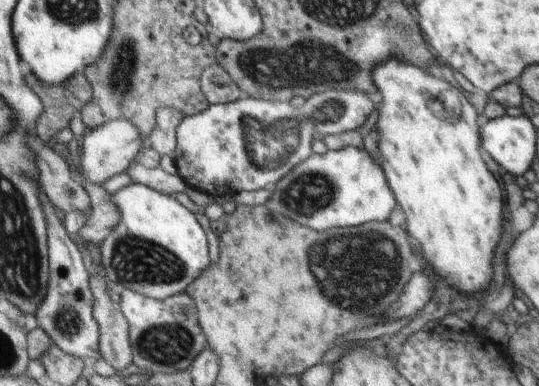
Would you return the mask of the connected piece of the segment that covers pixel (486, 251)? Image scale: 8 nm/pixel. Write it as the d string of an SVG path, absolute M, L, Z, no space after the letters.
M390 57L379 68L375 68L373 72L373 83L375 83L378 93L381 95L381 102L379 103L379 116L375 123L379 130L380 138L377 142L379 154L381 154L381 167L385 173L389 187L393 190L394 196L397 199L403 214L405 215L405 228L413 246L419 247L423 260L429 264L429 268L435 272L435 276L443 278L449 282L451 288L455 288L461 294L475 294L475 292L483 292L489 286L491 274L493 274L493 250L501 238L501 190L499 184L495 182L495 178L489 174L489 170L485 170L485 162L481 158L479 152L479 143L481 137L479 136L479 127L477 126L477 114L473 110L473 106L463 98L463 94L455 88L441 82L433 76L423 74L423 71L413 65L408 65L403 62L401 58Z

